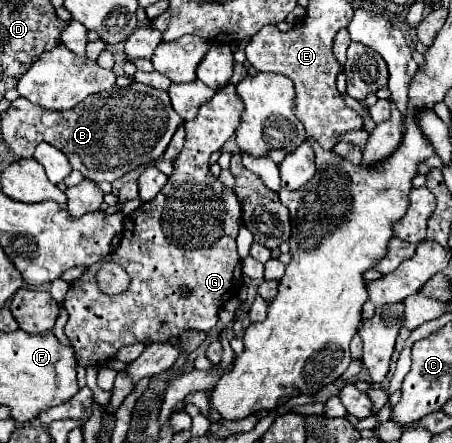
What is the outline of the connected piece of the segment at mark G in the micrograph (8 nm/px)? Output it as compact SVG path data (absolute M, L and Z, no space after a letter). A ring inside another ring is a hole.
M227 85L219 89L213 99L209 99L199 115L191 121L185 121L185 145L179 153L179 157L173 161L173 173L165 187L157 193L155 199L149 203L143 203L139 209L135 209L129 217L125 217L125 229L123 239L105 261L119 263L129 275L131 285L127 291L119 295L105 295L97 289L95 273L97 263L89 265L85 273L75 279L65 295L63 307L69 313L69 321L65 325L65 335L71 341L71 347L75 349L77 361L81 367L95 365L97 371L97 385L105 391L113 389L113 381L117 371L111 367L105 367L107 361L111 361L117 351L131 343L155 343L155 341L167 341L169 337L177 337L189 329L197 331L209 331L215 327L217 309L223 307L231 297L237 295L239 287L243 285L241 277L241 259L237 255L235 237L239 233L239 227L243 225L243 211L237 195L225 187L217 177L209 171L209 157L213 151L221 149L221 145L235 133L239 121L241 121L241 99L235 93L235 85ZM187 285L191 289L189 297L181 297L181 287Z

